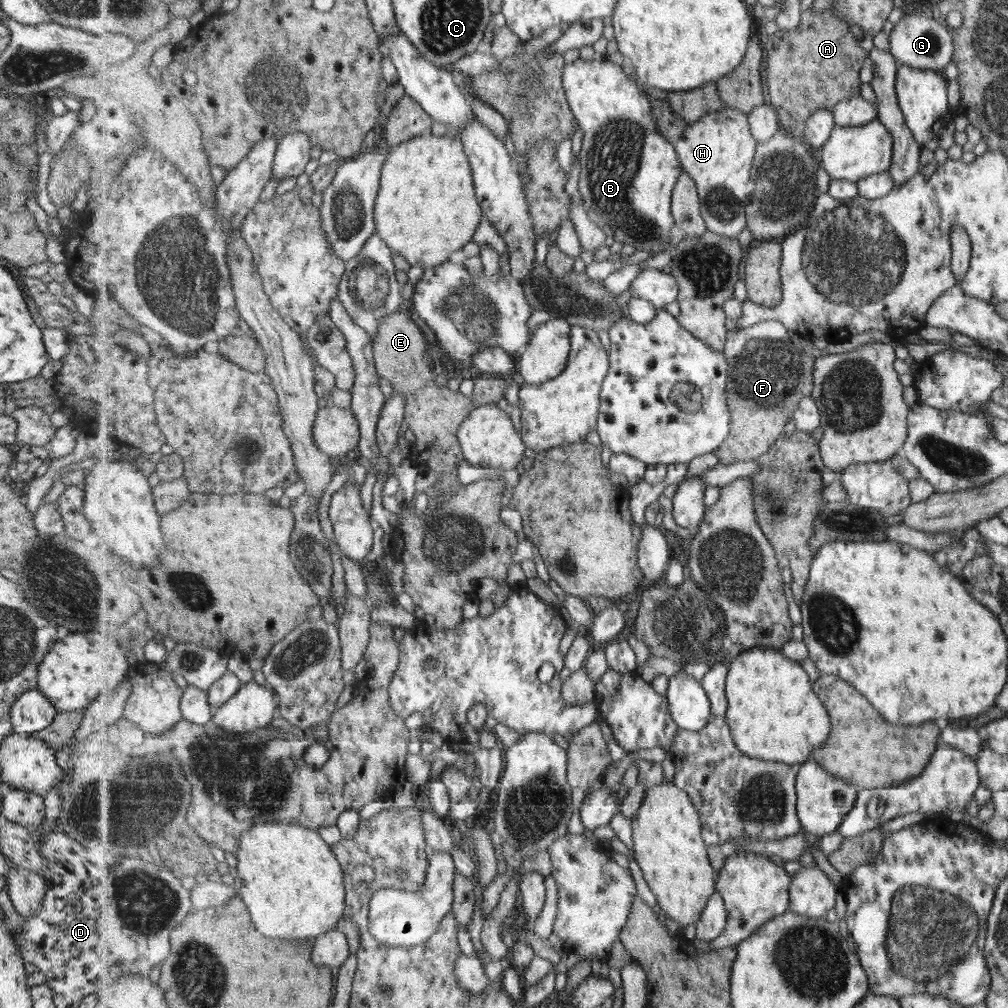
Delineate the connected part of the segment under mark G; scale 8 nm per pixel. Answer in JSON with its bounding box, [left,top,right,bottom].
[890,12,953,71]

